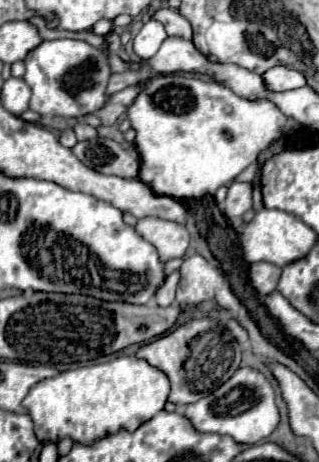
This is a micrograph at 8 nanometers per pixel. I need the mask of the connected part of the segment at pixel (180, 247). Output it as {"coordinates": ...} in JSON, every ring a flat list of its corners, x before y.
{"coordinates":[[145,217,137,221,135,231,157,249,157,255,163,263,169,259,185,257,185,251,189,247,189,233,183,225,177,225,173,221,161,221,157,217]]}

